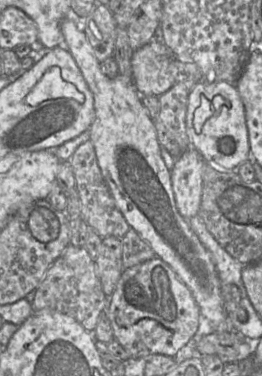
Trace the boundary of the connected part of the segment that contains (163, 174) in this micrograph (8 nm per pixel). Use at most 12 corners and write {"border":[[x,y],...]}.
{"border":[[60,28],[93,95],[99,168],[129,226],[232,332],[210,253],[178,212],[132,76]]}

